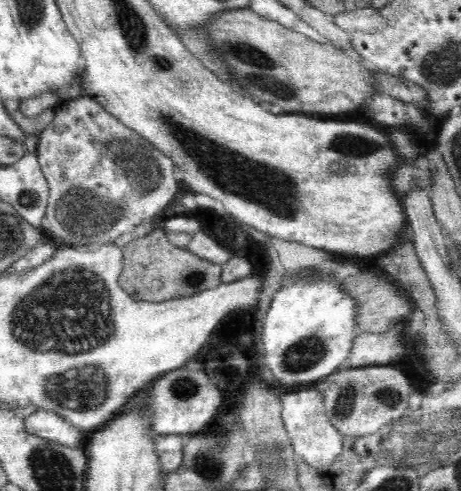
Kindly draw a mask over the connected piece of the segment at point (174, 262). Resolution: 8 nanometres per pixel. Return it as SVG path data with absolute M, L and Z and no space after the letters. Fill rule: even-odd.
M153 229L144 237L137 237L123 247L124 268L119 285L133 300L165 302L191 297L196 293L220 286L223 265L211 263L189 249L179 248L167 240L165 230Z

